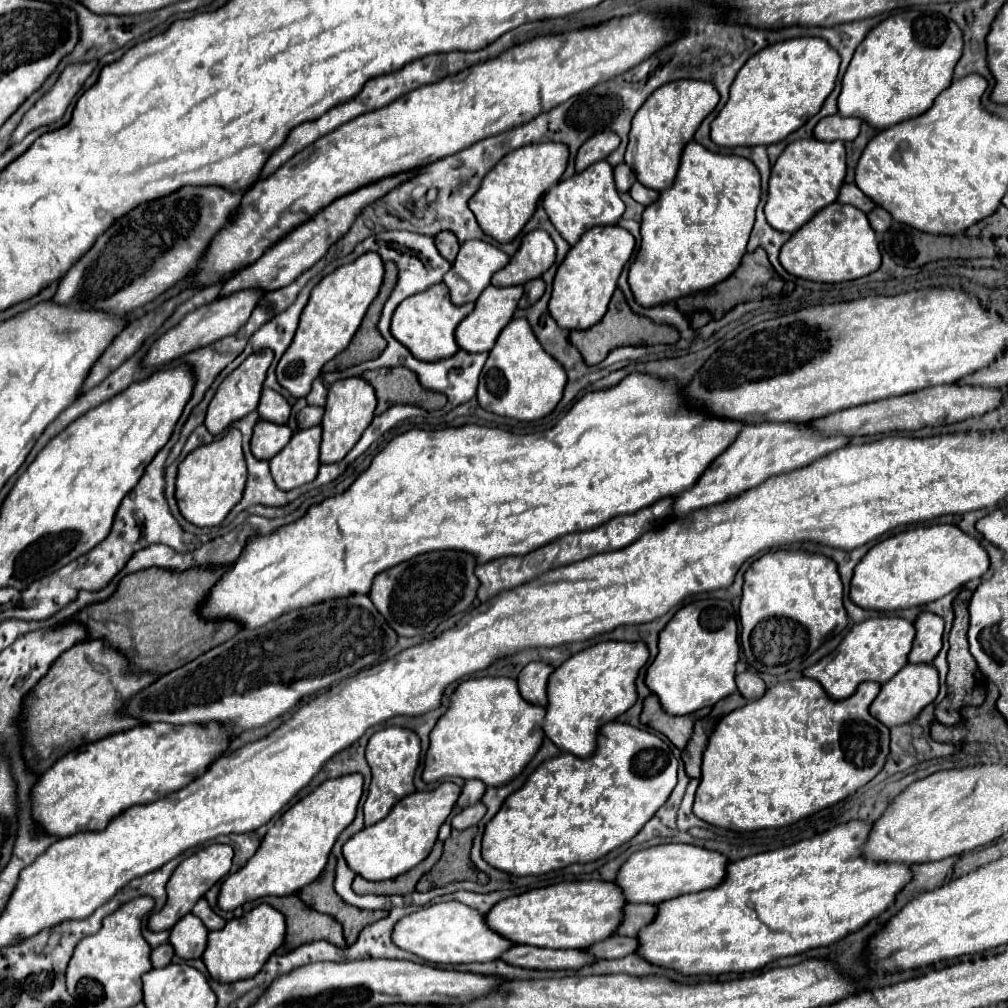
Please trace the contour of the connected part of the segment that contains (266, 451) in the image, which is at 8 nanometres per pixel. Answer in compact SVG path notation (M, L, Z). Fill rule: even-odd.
M260 419L254 427L252 435L252 453L258 459L272 459L292 437L292 431L288 425L276 425L270 421Z

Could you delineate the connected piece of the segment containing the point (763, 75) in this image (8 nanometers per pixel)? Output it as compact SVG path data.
M818 37L774 43L752 55L738 71L730 99L710 125L710 139L720 147L756 147L784 141L814 117L834 89L840 55Z

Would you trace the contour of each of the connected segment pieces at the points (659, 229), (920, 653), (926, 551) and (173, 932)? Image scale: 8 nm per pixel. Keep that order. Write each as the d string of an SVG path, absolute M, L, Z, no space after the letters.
M690 141L674 185L642 213L642 243L628 273L636 303L664 305L728 279L746 253L758 203L760 173L754 163L736 155L716 155Z
M920 613L914 621L916 637L908 655L910 663L932 663L942 649L944 619L934 613Z
M956 525L914 527L876 543L856 565L850 583L850 599L862 609L896 611L936 601L966 581L982 577L990 567L980 543Z
M188 913L170 929L168 941L178 957L200 959L206 949L206 937L208 937L208 929L202 925L202 921L192 913Z

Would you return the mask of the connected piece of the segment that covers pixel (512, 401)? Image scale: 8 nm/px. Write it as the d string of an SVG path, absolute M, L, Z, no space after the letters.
M526 319L510 321L498 335L494 349L488 353L488 361L480 375L478 385L478 405L494 415L510 417L516 421L536 421L554 411L562 399L566 385L566 371L542 351L538 339L530 331Z

